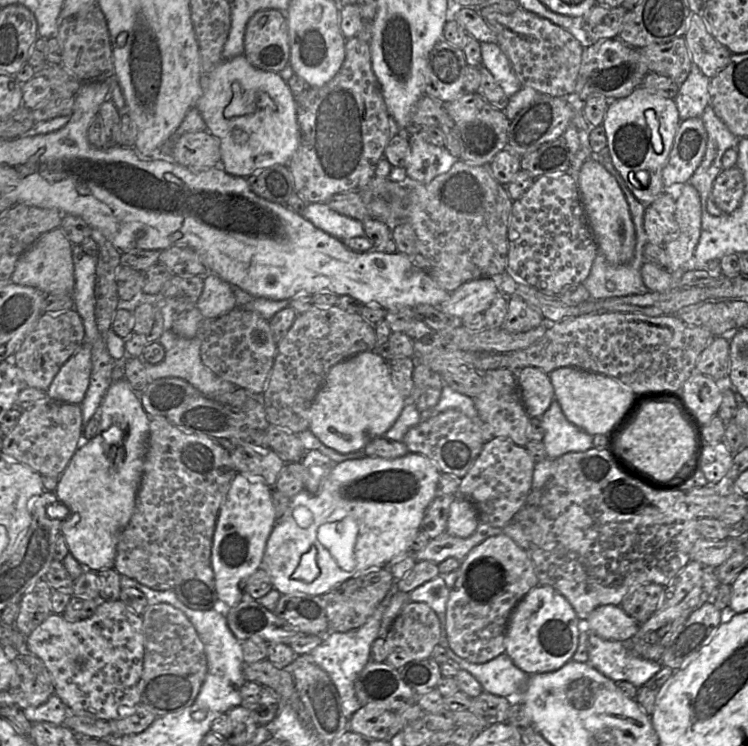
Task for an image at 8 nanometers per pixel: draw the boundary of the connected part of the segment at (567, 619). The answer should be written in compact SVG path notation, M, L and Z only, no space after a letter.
M551 586L531 589L512 611L506 626L505 653L526 674L554 672L563 667L578 646L580 619L568 600Z

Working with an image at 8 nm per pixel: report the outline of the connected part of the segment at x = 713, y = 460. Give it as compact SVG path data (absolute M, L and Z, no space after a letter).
M724 441L707 443L702 454L700 468L710 484L723 484L732 465L732 453Z

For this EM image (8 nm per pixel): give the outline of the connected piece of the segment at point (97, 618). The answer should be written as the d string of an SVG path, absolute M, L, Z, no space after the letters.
M120 599L100 601L91 617L77 622L67 621L62 614L51 613L27 636L27 651L44 663L53 680L55 694L72 714L115 720L140 704L140 680L145 653L143 620Z

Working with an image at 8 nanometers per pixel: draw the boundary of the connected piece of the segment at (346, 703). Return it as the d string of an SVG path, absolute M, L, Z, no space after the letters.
M395 580L383 600L363 625L347 632L330 631L323 642L309 653L335 685L341 700L342 710L348 719L362 706L356 697L354 683L358 674L370 661L371 645L379 637L383 614L397 591L398 587Z

